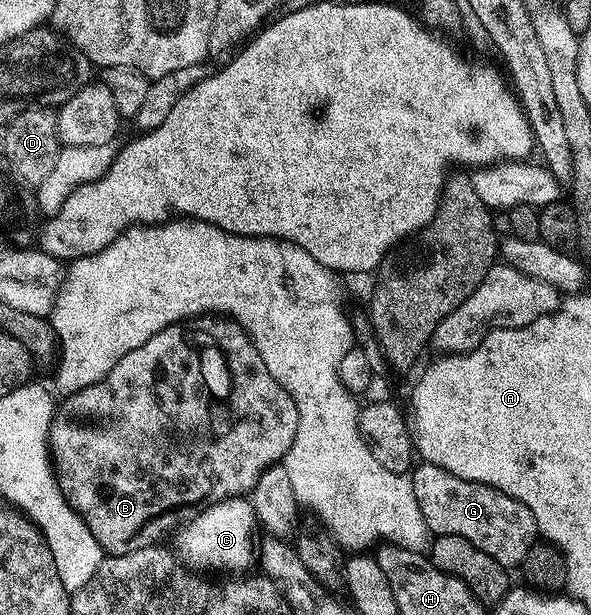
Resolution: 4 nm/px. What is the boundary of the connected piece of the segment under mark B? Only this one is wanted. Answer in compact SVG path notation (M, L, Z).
M199 315L177 325L170 325L164 331L152 335L148 343L136 347L136 351L128 351L128 355L124 355L124 359L120 359L120 363L116 363L116 367L112 367L112 371L108 371L104 379L92 383L92 387L84 387L63 396L57 402L50 424L48 446L50 463L64 499L84 519L88 531L102 548L103 554L119 557L149 545L158 545L159 538L168 529L173 530L179 523L187 520L185 505L198 505L194 507L204 510L209 505L227 501L230 497L249 494L256 479L260 479L266 469L271 469L285 458L288 447L292 447L292 439L296 439L297 426L298 412L292 395L288 395L288 391L284 391L284 387L280 387L280 383L272 379L272 371L264 367L264 359L260 359L260 351L256 351L250 336L225 316Z

